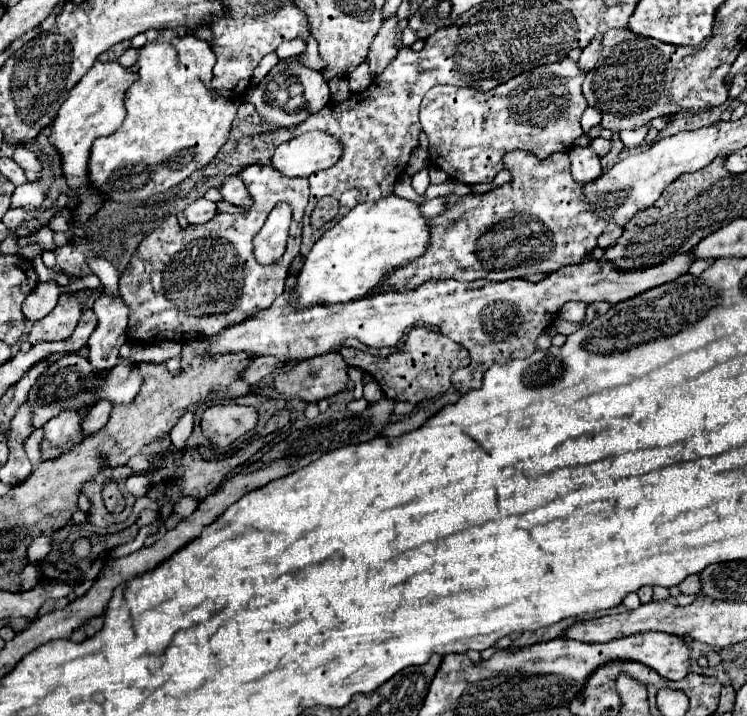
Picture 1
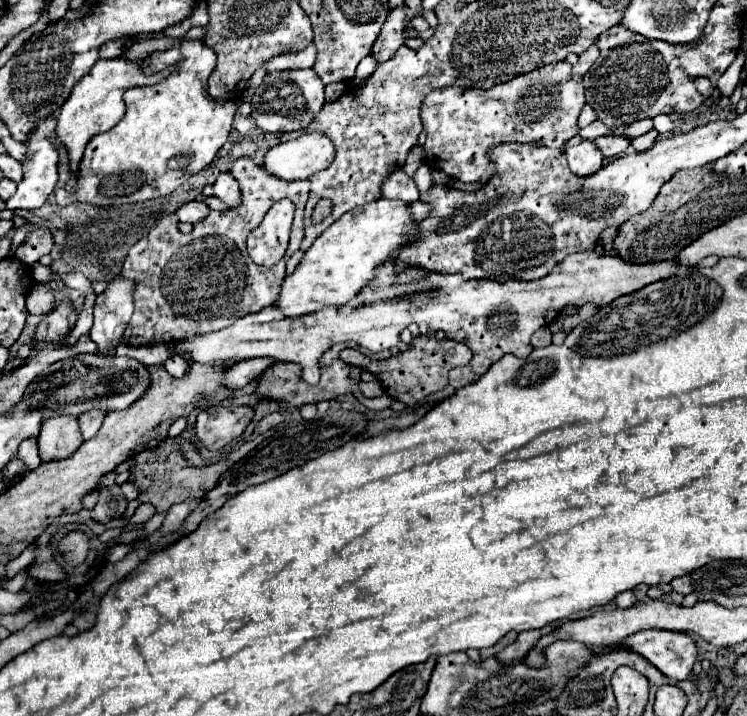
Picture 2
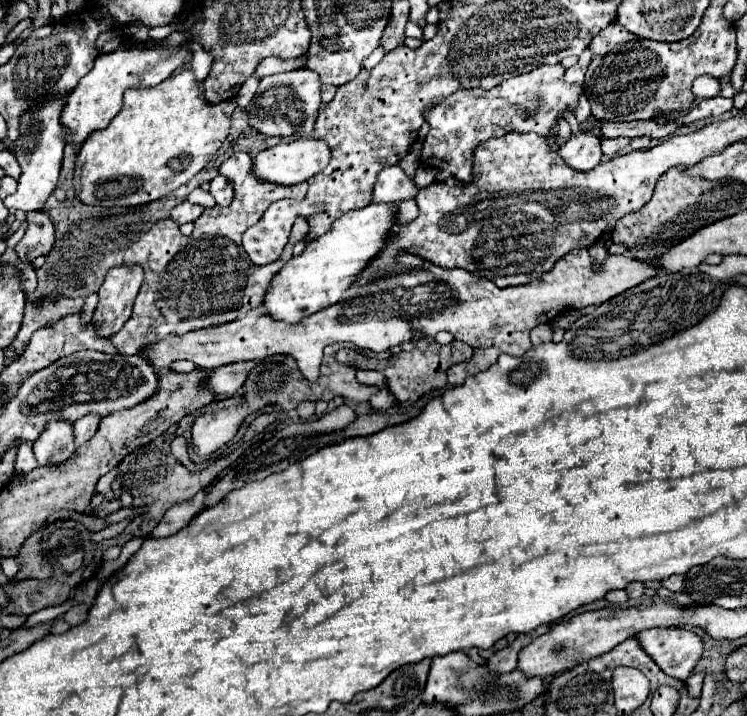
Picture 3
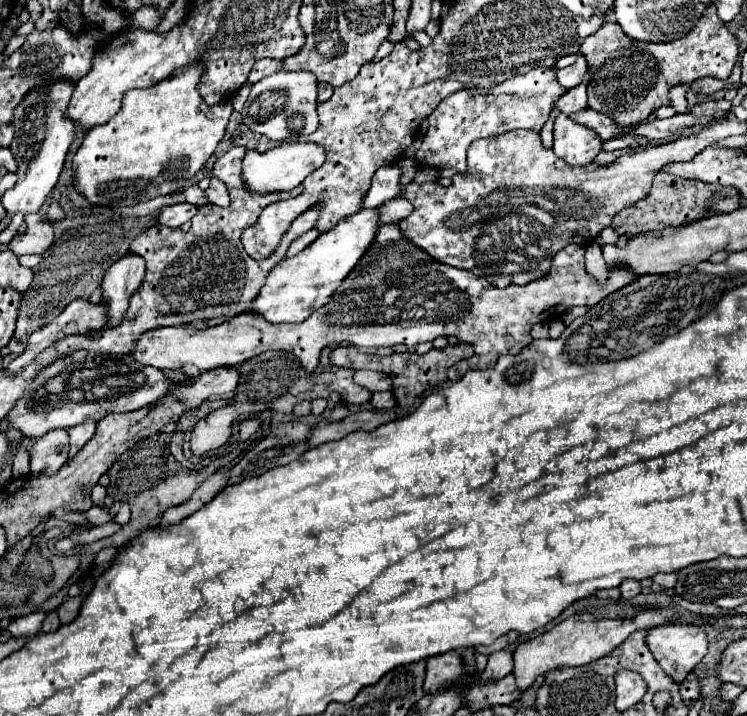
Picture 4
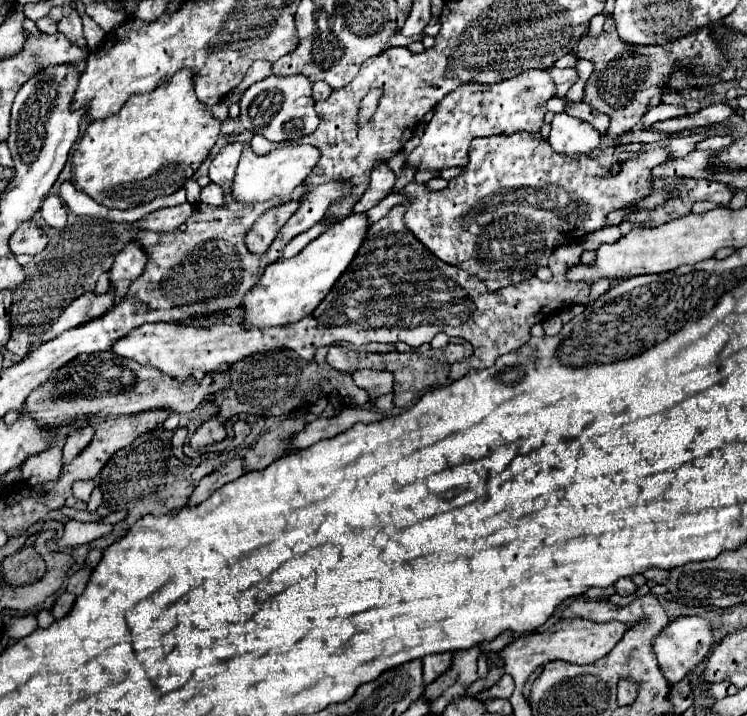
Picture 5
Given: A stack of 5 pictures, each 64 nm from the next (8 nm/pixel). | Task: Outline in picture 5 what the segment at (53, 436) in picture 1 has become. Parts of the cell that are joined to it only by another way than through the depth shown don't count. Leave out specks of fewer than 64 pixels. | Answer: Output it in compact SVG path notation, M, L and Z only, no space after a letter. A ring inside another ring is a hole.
M62 440L60 444L52 444L52 448L48 448L48 452L42 452L40 456L30 456L22 466L22 482L28 482L30 486L40 486L46 482L56 482L62 470L60 464L60 450L62 450Z

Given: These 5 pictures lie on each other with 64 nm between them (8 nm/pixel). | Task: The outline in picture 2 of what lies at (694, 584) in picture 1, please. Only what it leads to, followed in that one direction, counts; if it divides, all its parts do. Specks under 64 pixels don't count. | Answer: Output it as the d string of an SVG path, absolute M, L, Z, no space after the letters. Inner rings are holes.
M680 576L680 578L674 578L670 582L672 590L678 592L678 594L690 594L692 592L692 586L690 586L690 576Z

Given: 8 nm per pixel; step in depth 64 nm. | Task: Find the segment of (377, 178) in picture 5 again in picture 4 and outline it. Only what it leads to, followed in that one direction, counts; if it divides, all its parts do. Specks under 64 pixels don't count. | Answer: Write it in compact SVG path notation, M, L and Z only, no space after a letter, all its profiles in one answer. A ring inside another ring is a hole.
M392 164L378 168L374 172L372 186L370 186L368 194L364 196L364 206L362 208L378 208L386 200L392 200L392 198L400 196L402 188L400 188L398 182L400 182L400 168L396 168Z

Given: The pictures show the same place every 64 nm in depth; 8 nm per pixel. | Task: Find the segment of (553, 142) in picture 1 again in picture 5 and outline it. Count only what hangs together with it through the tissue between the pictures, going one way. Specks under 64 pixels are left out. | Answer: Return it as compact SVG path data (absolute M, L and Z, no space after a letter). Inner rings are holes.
M528 70L514 78L496 82L496 84L460 84L456 90L446 94L446 98L434 108L432 120L426 124L422 142L408 154L404 168L410 170L444 170L452 166L468 164L468 146L478 136L494 136L494 134L516 134L516 132L540 132L542 120L546 114L546 100L554 96L556 88L546 70Z

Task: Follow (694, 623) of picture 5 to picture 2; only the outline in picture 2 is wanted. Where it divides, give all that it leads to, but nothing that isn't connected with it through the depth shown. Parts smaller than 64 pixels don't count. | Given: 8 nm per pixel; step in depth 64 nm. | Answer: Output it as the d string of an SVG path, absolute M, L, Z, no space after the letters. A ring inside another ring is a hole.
M644 630L628 636L622 644L644 656L672 680L690 678L698 656L698 646L686 632Z

